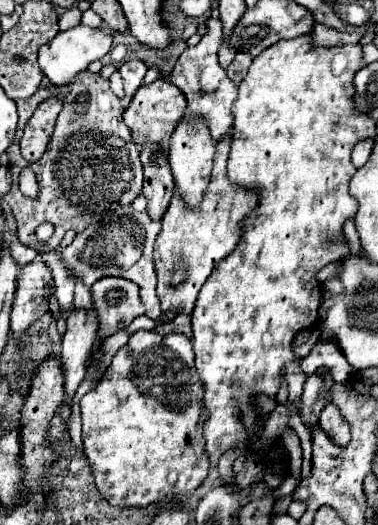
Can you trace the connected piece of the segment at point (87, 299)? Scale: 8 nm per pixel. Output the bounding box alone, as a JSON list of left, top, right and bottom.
[74,279,94,311]

